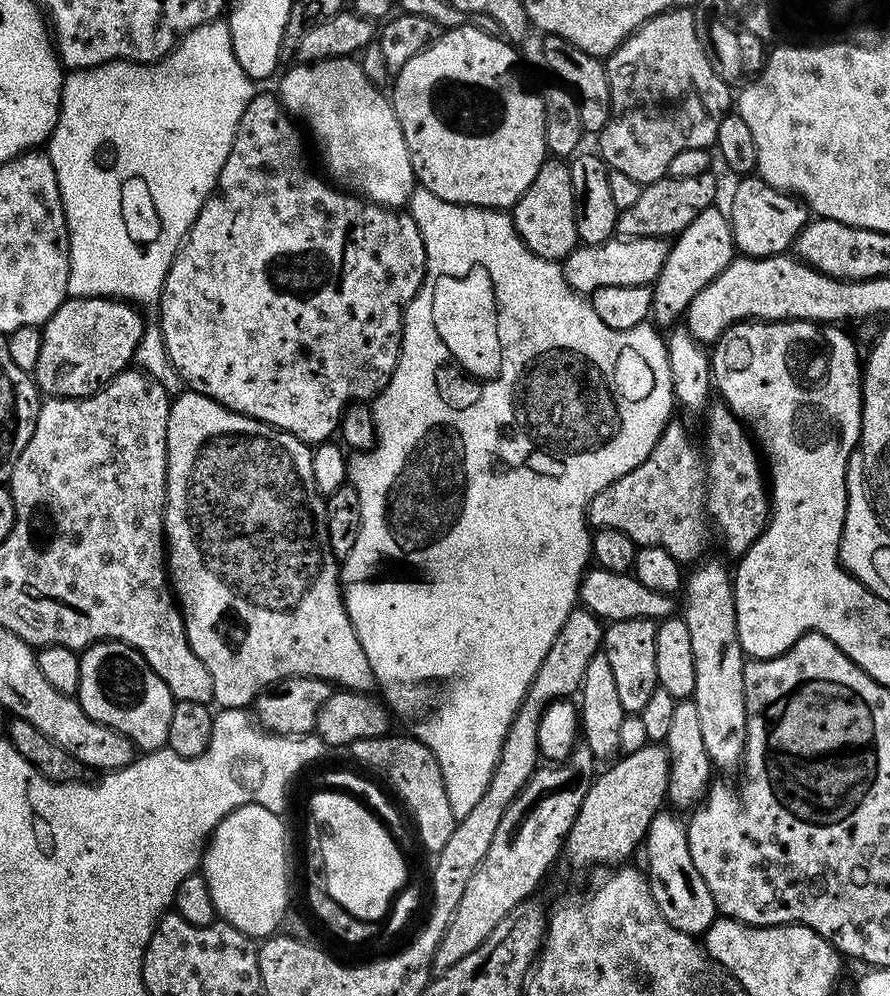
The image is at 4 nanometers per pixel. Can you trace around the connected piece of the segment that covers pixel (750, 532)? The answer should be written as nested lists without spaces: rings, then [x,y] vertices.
[[[716,402],[707,409],[708,421],[704,424],[704,456],[692,436],[677,422],[669,422],[662,430],[654,450],[634,470],[622,474],[608,488],[604,488],[588,504],[586,520],[593,529],[622,530],[637,546],[658,546],[670,554],[681,566],[692,566],[705,555],[712,524],[724,539],[724,548],[733,558],[750,550],[752,543],[764,533],[770,515],[770,488],[762,467],[762,456],[750,435],[728,405]]]

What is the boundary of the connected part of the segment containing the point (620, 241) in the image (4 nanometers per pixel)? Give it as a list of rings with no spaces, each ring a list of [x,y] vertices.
[[[613,238],[605,244],[578,246],[562,261],[566,282],[575,292],[591,294],[602,286],[642,286],[651,285],[658,278],[668,257],[670,244],[667,239]]]

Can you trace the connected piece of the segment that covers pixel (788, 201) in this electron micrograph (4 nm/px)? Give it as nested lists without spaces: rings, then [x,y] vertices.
[[[749,174],[735,181],[732,205],[726,208],[726,215],[732,223],[732,242],[740,256],[778,256],[793,247],[798,234],[810,219],[808,205],[797,197],[779,192],[761,180],[759,175]]]

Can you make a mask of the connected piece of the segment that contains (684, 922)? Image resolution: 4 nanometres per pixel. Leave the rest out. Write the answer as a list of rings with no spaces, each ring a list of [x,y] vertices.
[[[662,810],[651,819],[644,843],[649,858],[646,875],[654,900],[670,926],[700,936],[718,918],[716,903],[690,856],[687,827],[674,815],[673,811]]]

